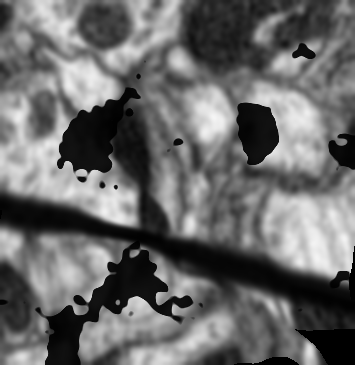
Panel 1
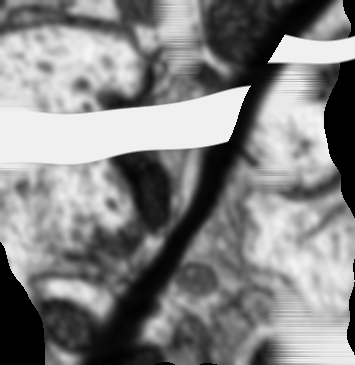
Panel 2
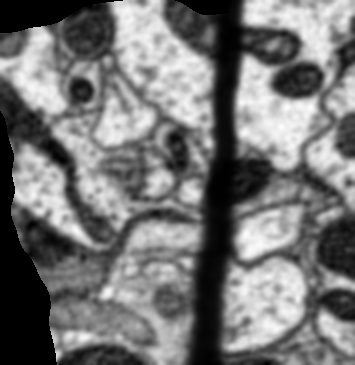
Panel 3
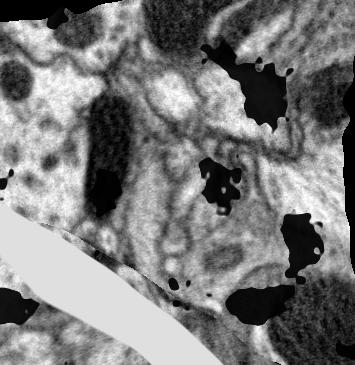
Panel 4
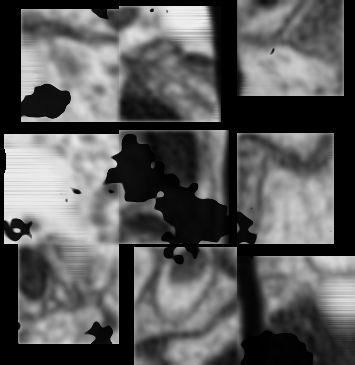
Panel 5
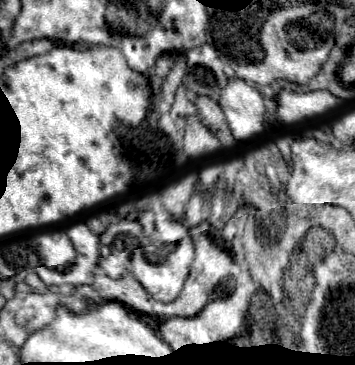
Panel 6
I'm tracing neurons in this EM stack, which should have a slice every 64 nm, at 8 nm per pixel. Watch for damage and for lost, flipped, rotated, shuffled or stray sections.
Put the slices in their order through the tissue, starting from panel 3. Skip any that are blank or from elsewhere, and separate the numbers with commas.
3, 4, 1, 5, 6, 2

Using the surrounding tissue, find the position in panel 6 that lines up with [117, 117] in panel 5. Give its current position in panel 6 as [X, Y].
[96, 145]

